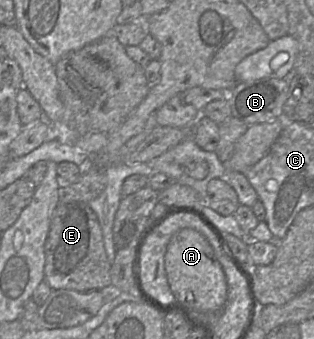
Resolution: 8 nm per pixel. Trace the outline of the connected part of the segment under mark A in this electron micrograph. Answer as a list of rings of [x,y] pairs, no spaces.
[[[185,228],[170,239],[164,258],[165,271],[175,302],[193,317],[219,313],[227,301],[227,281],[222,266],[207,239],[194,229]]]

